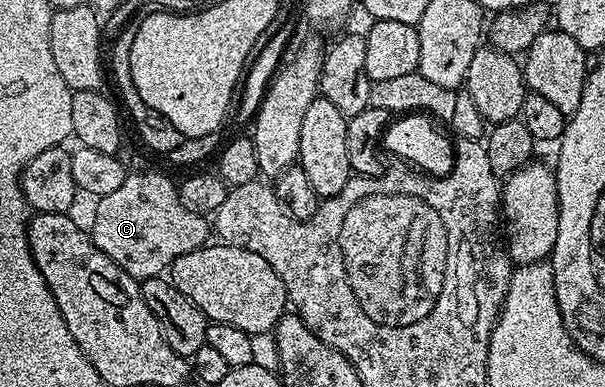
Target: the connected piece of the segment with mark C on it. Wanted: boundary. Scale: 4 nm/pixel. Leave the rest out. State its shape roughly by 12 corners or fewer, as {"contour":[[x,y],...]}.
{"contour":[[132,171],[98,197],[97,250],[140,282],[208,243],[176,181]]}

